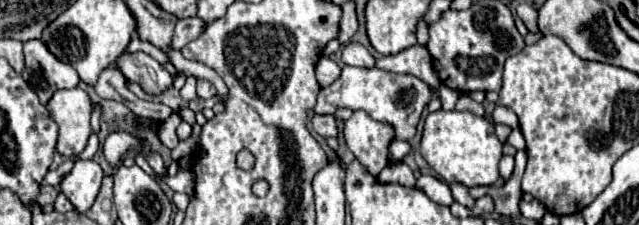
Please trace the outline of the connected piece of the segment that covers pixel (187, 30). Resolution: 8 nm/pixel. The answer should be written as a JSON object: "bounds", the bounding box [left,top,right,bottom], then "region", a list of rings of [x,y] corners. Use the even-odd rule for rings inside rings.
{"bounds":[172,16,206,50],"region":[[[198,16],[194,18],[186,18],[186,20],[178,20],[176,28],[174,28],[174,38],[172,38],[172,46],[176,50],[180,50],[184,44],[188,44],[190,40],[196,40],[206,28],[206,22]]]}

